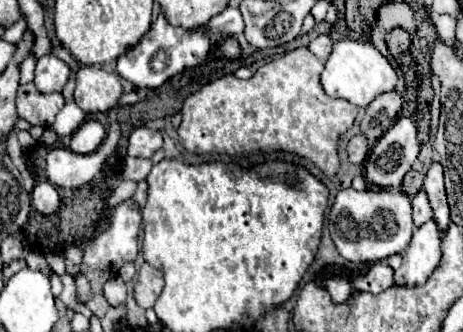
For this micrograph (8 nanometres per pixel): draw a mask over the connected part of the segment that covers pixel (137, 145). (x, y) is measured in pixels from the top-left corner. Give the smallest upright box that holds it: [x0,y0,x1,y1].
[128,126,162,158]

